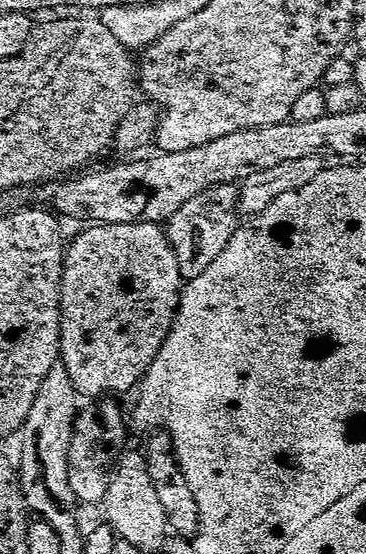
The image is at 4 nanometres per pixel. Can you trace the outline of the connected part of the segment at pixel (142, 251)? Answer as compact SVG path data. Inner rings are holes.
M133 220L133 221L95 221L94 223L87 223L91 225L87 225L83 230L80 231L79 234L76 235L75 238L70 238L69 244L65 249L65 258L63 261L63 282L61 285L61 295L59 296L59 311L61 316L61 337L64 342L69 346L69 349L76 353L79 357L79 364L81 366L82 372L84 374L87 373L92 377L93 380L96 381L97 384L100 385L103 389L127 389L136 384L142 378L144 371L149 367L149 363L153 363L153 355L157 355L157 351L161 347L161 343L165 343L165 335L169 335L169 327L173 323L173 319L175 318L175 312L179 310L179 291L183 288L185 284L185 278L181 275L181 271L177 267L177 255L173 255L173 247L169 243L169 239L167 238L167 234L165 232L164 226L160 224L158 221L141 221L141 220Z

